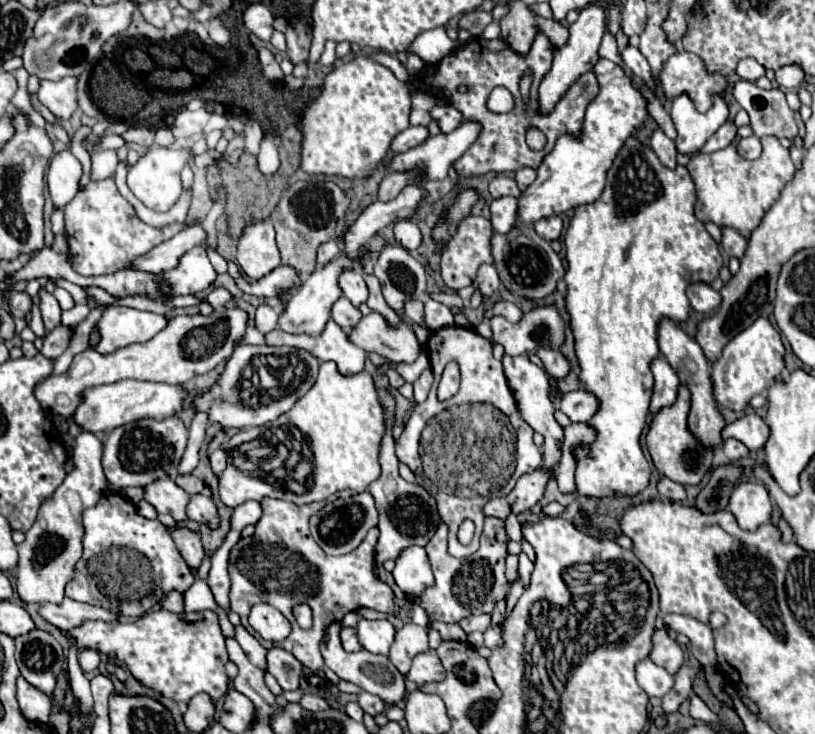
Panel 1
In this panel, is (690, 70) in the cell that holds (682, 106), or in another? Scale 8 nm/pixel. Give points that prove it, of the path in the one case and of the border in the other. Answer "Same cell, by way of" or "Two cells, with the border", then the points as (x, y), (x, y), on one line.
Two cells, with the border (671, 101), (686, 93), (700, 112), (707, 112), (712, 107), (712, 96), (714, 94), (722, 95)

